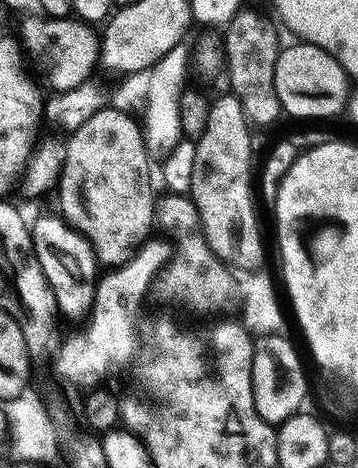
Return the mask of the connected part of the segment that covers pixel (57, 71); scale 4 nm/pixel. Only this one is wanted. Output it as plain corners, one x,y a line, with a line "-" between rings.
73,16
68,18
46,18
45,20
41,17
38,18
28,19
22,26
22,34
20,30
20,42
24,47
25,53
28,55
29,61
31,63
33,63
32,61
38,62
43,76
46,77
47,84
54,89
54,92
74,90
80,84
87,82
91,75
93,75
90,73
93,72
94,65
97,67
100,62
99,31
91,23
79,22

